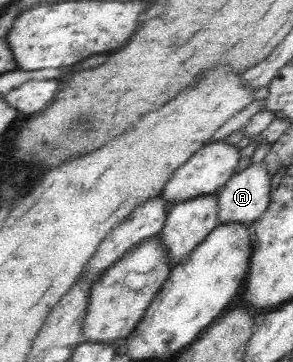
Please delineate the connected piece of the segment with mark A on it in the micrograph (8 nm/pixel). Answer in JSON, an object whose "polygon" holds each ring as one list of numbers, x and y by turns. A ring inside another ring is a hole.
{"polygon":[[252,162,222,187,218,196,219,223,255,224,270,203,271,178,267,165]]}

